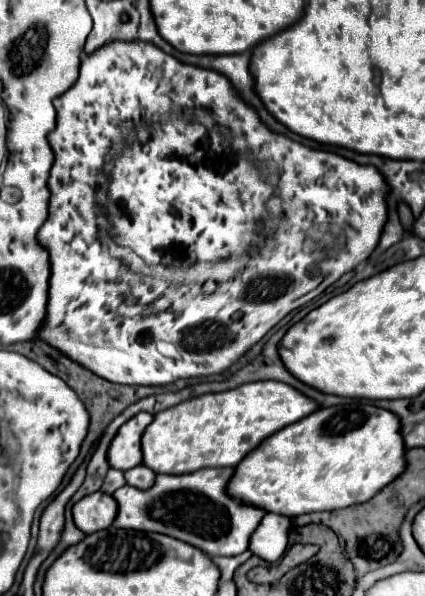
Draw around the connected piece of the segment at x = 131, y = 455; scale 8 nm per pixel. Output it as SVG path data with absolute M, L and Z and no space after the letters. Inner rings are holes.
M142 412L120 426L120 430L116 432L116 436L112 438L110 448L108 448L108 460L110 460L112 468L128 470L142 462L140 436L142 436L144 428L152 422L152 418L154 418L152 414Z

